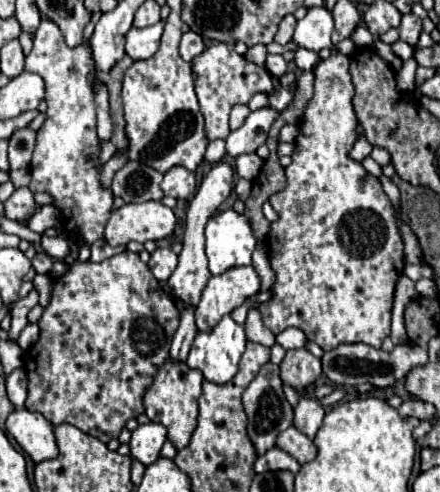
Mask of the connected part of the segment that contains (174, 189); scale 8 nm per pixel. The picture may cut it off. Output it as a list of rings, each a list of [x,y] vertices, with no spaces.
[[[171,167],[163,181],[161,181],[161,189],[165,195],[175,197],[175,199],[187,199],[191,193],[197,191],[197,181],[195,181],[195,173],[187,171],[185,167]]]

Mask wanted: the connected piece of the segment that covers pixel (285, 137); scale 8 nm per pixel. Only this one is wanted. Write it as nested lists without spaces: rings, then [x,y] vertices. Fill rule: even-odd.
[[[285,125],[279,133],[279,142],[294,142],[300,131],[299,125]]]

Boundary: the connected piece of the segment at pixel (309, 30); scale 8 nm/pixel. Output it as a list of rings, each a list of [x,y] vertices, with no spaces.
[[[313,7],[297,23],[293,43],[297,43],[297,47],[303,47],[303,49],[321,51],[325,47],[333,47],[331,33],[333,33],[331,13],[325,7]]]

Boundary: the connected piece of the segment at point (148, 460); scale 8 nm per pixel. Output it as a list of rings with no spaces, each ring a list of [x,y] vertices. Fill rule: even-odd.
[[[159,423],[139,425],[131,433],[131,441],[129,441],[131,457],[147,467],[159,459],[159,451],[165,441],[167,441],[167,431],[163,425]]]

